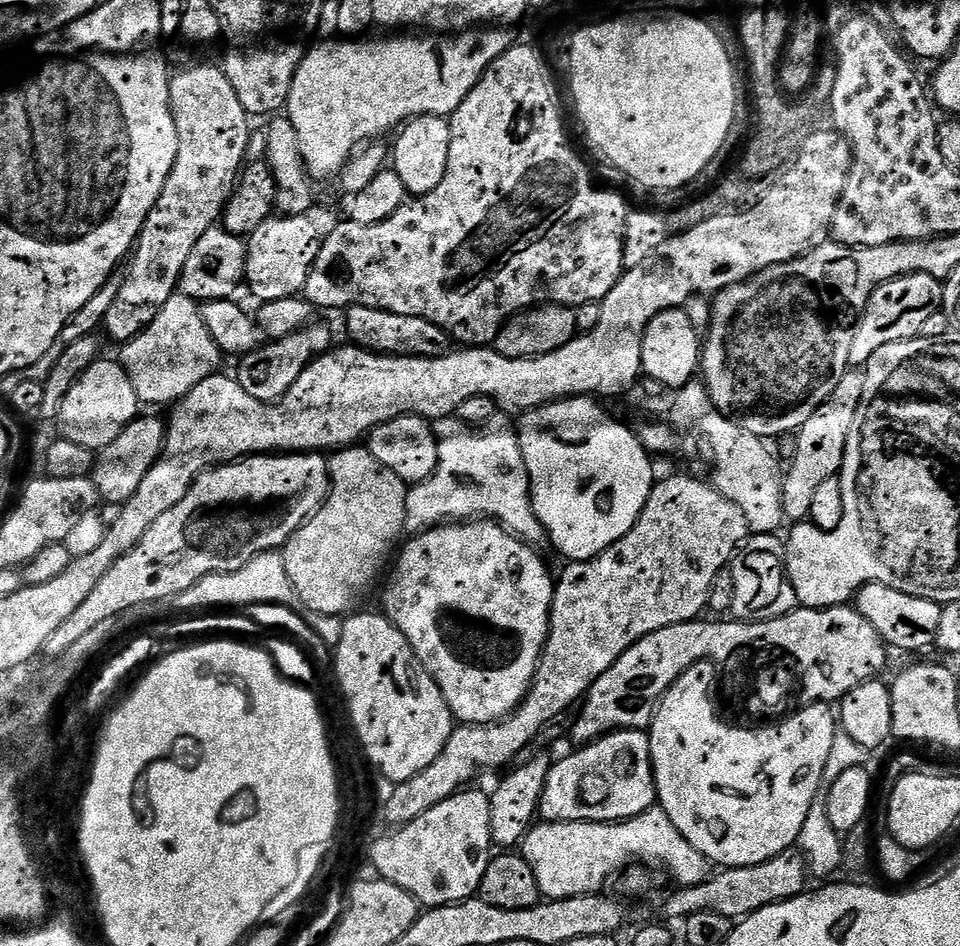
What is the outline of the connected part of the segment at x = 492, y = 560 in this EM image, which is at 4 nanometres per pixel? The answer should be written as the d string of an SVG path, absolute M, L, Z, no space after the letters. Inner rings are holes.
M473 518L467 522L449 522L443 526L429 528L411 537L408 545L405 543L399 549L390 571L387 573L388 585L384 588L383 615L387 616L392 624L410 642L414 654L422 662L422 666L434 678L434 682L442 690L448 708L453 717L460 724L495 724L496 721L509 716L522 701L532 685L544 643L548 641L548 623L552 613L552 599L556 593L554 576L548 573L544 560L539 556L533 545L525 544L519 536L513 536L507 528L487 518Z

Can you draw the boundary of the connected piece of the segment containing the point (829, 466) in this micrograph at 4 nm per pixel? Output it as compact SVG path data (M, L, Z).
M849 370L834 386L834 394L806 418L800 431L795 433L796 449L792 452L792 465L787 465L784 473L784 489L782 490L782 510L785 521L804 522L810 514L810 502L818 485L826 482L826 478L840 475L840 467L846 454L846 438L850 438L850 426L854 426L854 414L862 402L862 386L864 373L860 370Z

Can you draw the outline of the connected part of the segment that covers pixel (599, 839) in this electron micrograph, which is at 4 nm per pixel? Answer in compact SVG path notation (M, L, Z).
M659 806L647 808L641 816L635 816L629 820L617 820L611 824L590 822L589 820L571 820L561 824L555 822L537 823L521 841L520 854L530 866L530 870L533 871L541 895L550 900L578 898L599 893L603 889L600 887L615 872L617 874L623 873L633 862L639 862L644 866L661 864L674 879L680 880L676 882L686 888L706 882L714 872L710 861L698 850L694 850L694 846L690 846L690 842L686 842L686 838L682 838L682 834L678 834L678 826L674 826L674 822L670 822L664 809Z

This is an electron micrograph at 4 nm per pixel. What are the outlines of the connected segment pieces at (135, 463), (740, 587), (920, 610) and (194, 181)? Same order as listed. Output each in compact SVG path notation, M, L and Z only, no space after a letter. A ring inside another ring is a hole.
M140 414L129 422L126 430L122 430L122 434L118 434L118 438L114 438L110 446L99 449L92 465L90 479L103 503L105 500L108 504L122 506L134 494L134 490L138 490L146 470L150 470L150 466L154 464L160 456L161 449L164 448L165 431L166 424L163 419Z
M756 534L744 541L732 558L734 606L731 615L737 620L773 620L797 607L794 586L788 580L786 544L776 534Z
M866 584L855 597L854 604L862 618L866 618L866 622L870 622L874 630L878 630L889 649L920 652L923 648L931 649L936 643L938 625L942 619L941 601L906 594L904 589L891 584Z
M196 64L193 68L184 68L180 73L173 75L171 77L172 85L170 86L170 98L172 99L172 117L174 118L174 122L176 123L176 129L178 130L178 158L174 162L174 166L170 170L170 174L166 178L166 186L162 190L162 194L158 198L158 202L154 207L150 210L150 214L146 218L146 222L144 223L144 229L140 232L140 235L137 236L136 242L134 245L134 251L131 253L130 261L132 260L132 265L129 266L128 272L125 271L123 273L124 281L122 282L122 290L118 290L118 298L114 298L114 306L110 306L110 311L107 312L106 318L104 319L102 328L103 331L108 331L108 336L112 340L120 340L119 342L127 342L129 340L133 340L138 333L142 330L146 330L146 326L150 326L150 322L154 322L154 318L158 318L158 310L162 310L162 306L166 306L166 302L170 302L170 298L174 295L177 295L179 286L180 286L180 275L182 274L182 266L186 266L186 258L190 258L190 250L194 250L194 246L198 246L198 238L202 238L202 234L206 234L206 230L210 230L211 228L217 227L221 223L224 208L228 205L228 199L232 197L232 192L236 188L236 182L240 179L240 174L242 169L246 164L246 157L248 155L248 138L250 135L250 127L248 128L248 123L250 123L250 117L248 112L242 106L242 102L238 102L238 94L234 94L234 86L230 86L230 78L226 78L226 74L224 73L223 67L217 66L216 68L212 64Z

